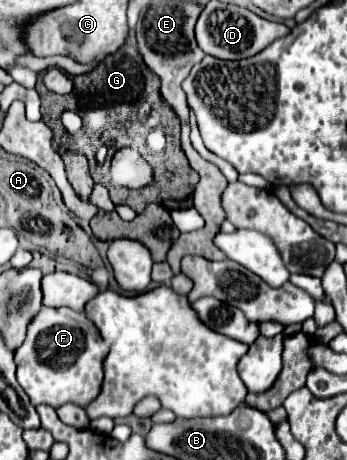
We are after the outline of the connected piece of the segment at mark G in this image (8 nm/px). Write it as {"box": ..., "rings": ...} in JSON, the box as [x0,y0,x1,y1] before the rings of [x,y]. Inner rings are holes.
{"box":[36,34,198,212],"rings":[[[130,34],[126,46],[118,50],[116,54],[108,56],[104,62],[100,62],[92,72],[74,76],[74,106],[70,106],[74,112],[78,112],[84,120],[82,130],[76,136],[70,136],[62,122],[60,122],[60,96],[50,92],[42,82],[42,72],[36,82],[36,90],[42,98],[42,120],[54,130],[54,142],[60,150],[80,152],[88,158],[92,166],[92,174],[100,178],[100,168],[96,166],[96,150],[106,144],[108,140],[114,140],[114,150],[122,146],[138,146],[140,154],[150,162],[154,168],[154,182],[138,188],[138,190],[116,190],[112,186],[112,202],[114,204],[126,204],[134,208],[136,212],[142,212],[146,204],[158,202],[168,210],[176,208],[190,208],[192,206],[192,194],[198,184],[198,172],[194,172],[180,148],[180,120],[174,114],[174,110],[162,100],[160,94],[160,80],[154,72],[148,70],[142,56],[136,50],[136,38]]]}

